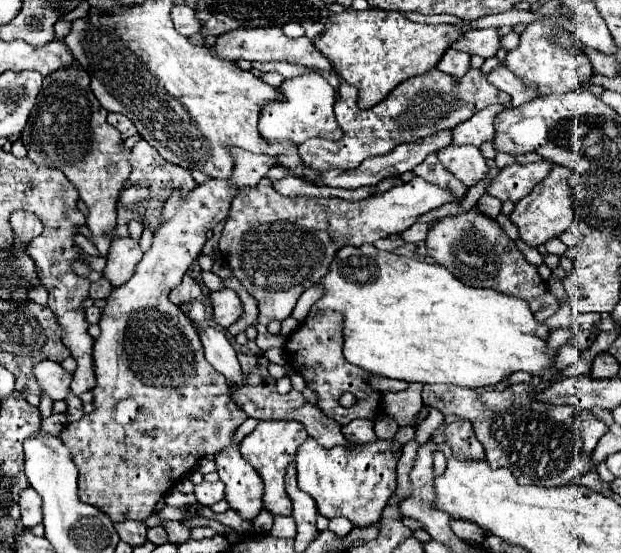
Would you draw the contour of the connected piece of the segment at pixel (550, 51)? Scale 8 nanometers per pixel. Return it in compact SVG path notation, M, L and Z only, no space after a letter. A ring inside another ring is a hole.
M548 21L542 23L530 23L526 31L520 35L520 45L508 53L504 59L504 65L526 85L534 87L538 95L550 95L550 93L568 93L578 87L586 87L590 91L596 91L588 87L590 77L592 77L592 65L588 57L580 51L572 49L572 37L566 31L554 31L554 27ZM556 37L556 43L550 43L548 39ZM564 51L574 51L574 53L564 53Z

